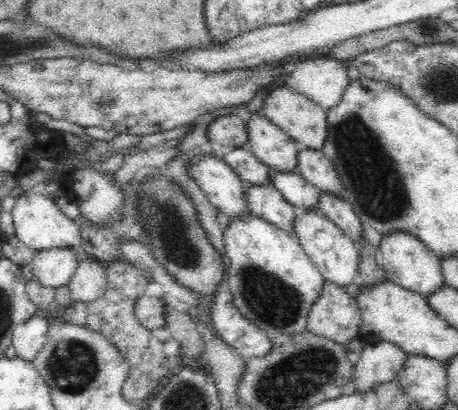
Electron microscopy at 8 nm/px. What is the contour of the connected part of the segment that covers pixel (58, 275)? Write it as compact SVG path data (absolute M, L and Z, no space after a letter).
M51 247L33 254L30 261L34 278L45 287L67 286L78 264L78 254L71 248Z

